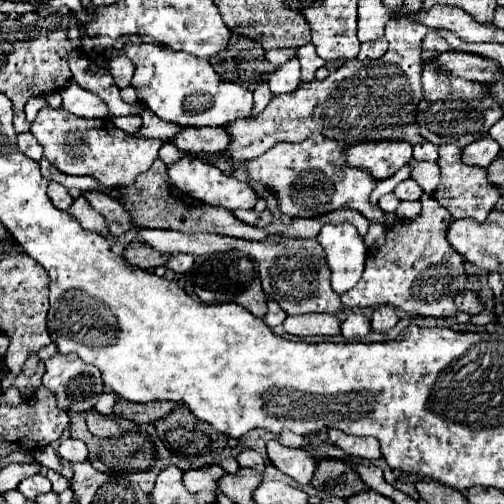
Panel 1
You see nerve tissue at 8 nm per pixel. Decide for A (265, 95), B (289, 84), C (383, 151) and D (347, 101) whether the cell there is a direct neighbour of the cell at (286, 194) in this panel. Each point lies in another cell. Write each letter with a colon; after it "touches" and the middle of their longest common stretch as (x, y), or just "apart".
A: apart
B: apart
C: touches (358, 167)
D: touches (300, 141)

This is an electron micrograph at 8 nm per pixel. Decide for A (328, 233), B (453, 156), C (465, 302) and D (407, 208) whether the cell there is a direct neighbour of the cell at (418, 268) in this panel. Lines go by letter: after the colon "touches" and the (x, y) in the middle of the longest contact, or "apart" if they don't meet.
A: touches (361, 274)
B: touches (442, 206)
C: touches (453, 298)
D: touches (415, 216)

